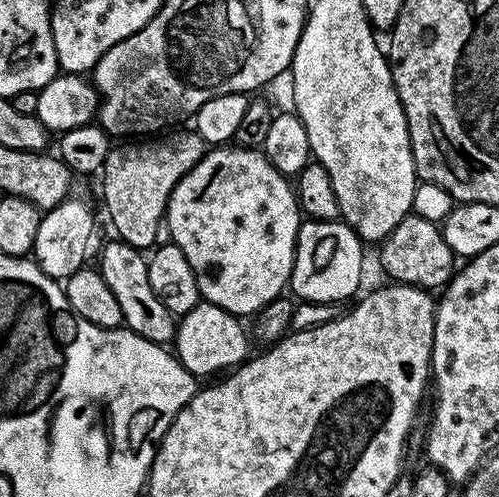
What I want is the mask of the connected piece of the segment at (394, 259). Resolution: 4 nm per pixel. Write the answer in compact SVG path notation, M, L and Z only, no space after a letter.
M405 216L400 226L396 226L396 230L392 230L392 234L381 241L380 248L382 268L390 275L389 279L400 284L412 284L415 288L441 289L450 283L456 268L454 251L450 249L448 242L444 242L441 227L437 223L426 221L424 216Z

